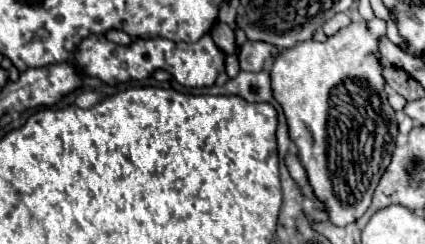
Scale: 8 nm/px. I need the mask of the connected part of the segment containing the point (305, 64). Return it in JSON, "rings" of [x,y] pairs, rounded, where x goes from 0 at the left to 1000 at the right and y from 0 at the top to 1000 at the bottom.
{"rings":[[[878,74],[873,90],[831,90],[788,148],[769,156],[769,172],[727,164],[675,197],[647,238],[633,295],[642,402],[656,418],[675,484],[680,566],[704,615],[704,656],[722,697],[741,803],[769,836],[774,893],[788,926],[816,926],[859,877],[892,730],[915,680],[929,615],[934,484],[901,369],[906,320],[896,311],[896,221],[887,197],[887,164],[896,148],[906,148],[901,82]]]}

